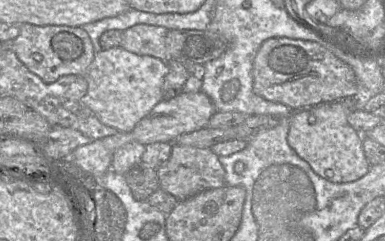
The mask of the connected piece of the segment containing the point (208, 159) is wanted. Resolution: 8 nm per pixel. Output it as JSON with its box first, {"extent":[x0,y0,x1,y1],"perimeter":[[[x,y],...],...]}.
{"extent":[157,144,226,201],"perimeter":[[[172,144],[170,158],[157,168],[161,189],[173,195],[178,201],[182,201],[205,190],[226,185],[225,170],[211,149]]]}

